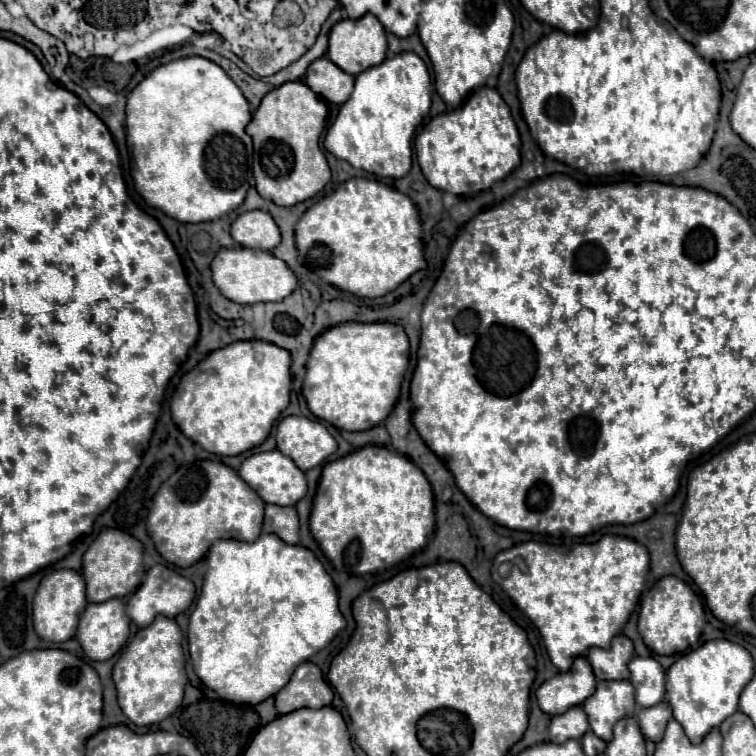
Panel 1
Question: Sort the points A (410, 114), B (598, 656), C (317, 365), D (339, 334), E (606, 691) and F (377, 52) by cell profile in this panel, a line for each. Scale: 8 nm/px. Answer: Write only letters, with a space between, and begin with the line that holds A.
A
B
C D
E
F

